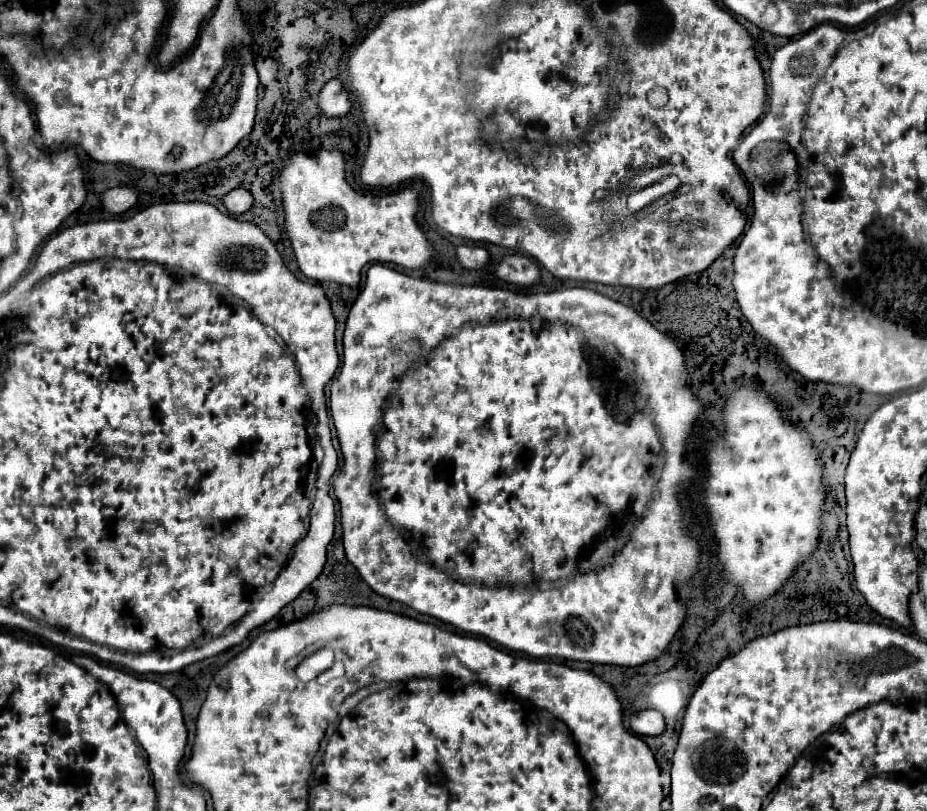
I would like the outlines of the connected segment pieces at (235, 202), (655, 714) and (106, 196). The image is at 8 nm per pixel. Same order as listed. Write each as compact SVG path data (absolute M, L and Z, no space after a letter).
M233 189L233 191L229 191L229 193L223 197L223 203L225 203L225 207L227 207L229 213L241 215L241 213L245 213L245 211L251 207L253 197L251 197L251 193L245 191L245 189Z
M645 709L645 711L637 711L631 717L631 729L637 735L659 735L665 729L665 719L659 711L655 709Z
M115 187L115 189L107 189L101 197L101 205L107 213L123 213L129 207L133 207L137 201L137 193L131 187Z

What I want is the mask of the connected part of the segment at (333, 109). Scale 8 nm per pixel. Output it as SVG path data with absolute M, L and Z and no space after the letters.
M333 79L323 87L319 93L319 107L327 117L341 117L349 113L351 97L339 79Z

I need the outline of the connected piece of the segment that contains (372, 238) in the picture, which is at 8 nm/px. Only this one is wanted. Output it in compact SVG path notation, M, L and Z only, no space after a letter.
M321 149L315 153L293 153L289 163L279 171L279 185L285 211L285 231L293 245L301 273L313 281L333 281L347 287L357 287L361 269L367 263L395 263L405 269L425 269L435 257L425 233L421 231L415 215L419 211L421 185L407 187L399 193L383 197L367 197L351 189L345 179L345 155L339 149Z

